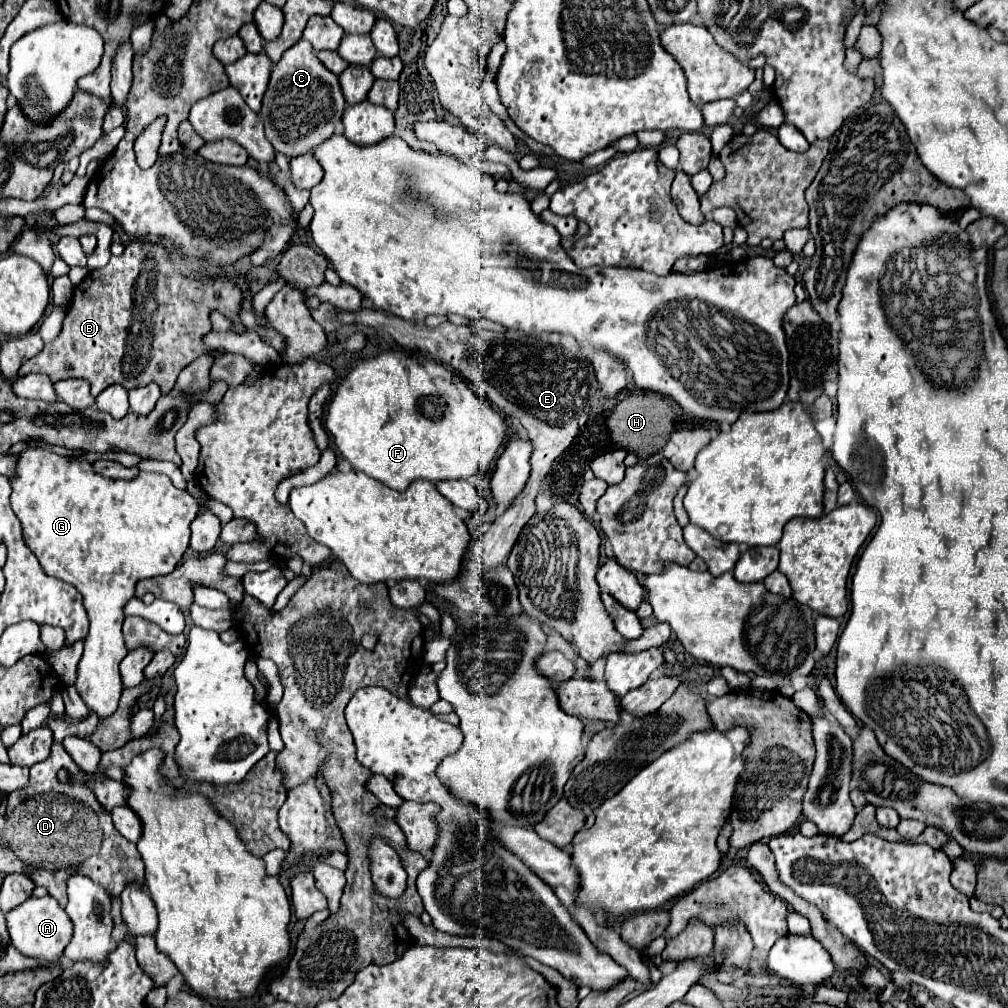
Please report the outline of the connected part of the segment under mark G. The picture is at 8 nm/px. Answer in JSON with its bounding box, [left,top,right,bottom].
[10,445,198,717]

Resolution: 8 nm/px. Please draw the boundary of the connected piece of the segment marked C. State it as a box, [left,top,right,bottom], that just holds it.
[260,39,346,159]

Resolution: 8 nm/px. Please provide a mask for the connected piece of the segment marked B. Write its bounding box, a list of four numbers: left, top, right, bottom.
[18,241,246,397]

